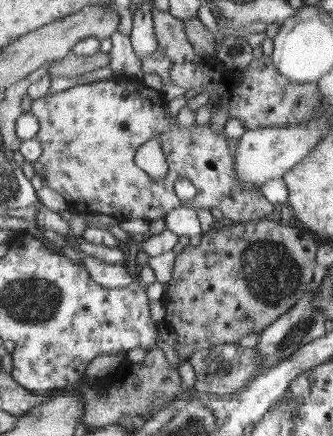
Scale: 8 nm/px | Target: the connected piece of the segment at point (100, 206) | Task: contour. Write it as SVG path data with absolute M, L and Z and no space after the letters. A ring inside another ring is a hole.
M110 78L103 81L94 81L93 83L75 85L74 87L65 89L64 91L50 93L44 98L36 99L32 103L31 112L36 115L36 118L39 120L40 132L35 139L39 141L42 146L42 154L32 163L25 160L20 166L20 169L22 170L24 176L28 178L28 180L33 177L35 169L35 172L40 176L40 178L42 178L43 186L48 186L52 188L52 190L55 190L57 193L59 193L70 205L74 212L81 214L106 214L109 217L113 217L117 221L125 221L134 218L142 218L148 222L165 220L166 216L168 216L172 210L176 210L176 208L180 208L185 204L196 209L197 211L202 208L202 210L212 210L212 212L214 212L214 208L216 208L220 210L222 216L230 218L230 220L238 220L240 222L263 220L266 218L266 216L268 216L268 214L272 214L272 212L276 210L276 208L274 208L275 204L271 203L270 200L264 196L262 190L256 189L254 185L248 185L248 187L244 187L244 185L240 185L240 181L238 181L238 177L236 177L236 171L234 171L234 162L236 162L236 154L238 154L238 144L240 144L240 139L228 138L224 130L214 130L210 122L202 125L201 128L198 126L194 127L194 122L190 128L180 128L180 124L178 124L178 118L170 117L172 116L172 113L170 113L170 115L166 113L166 106L168 106L168 104L169 102L166 101L166 98L164 98L163 89L154 90L152 88L148 88L142 79L137 78L127 80L124 78ZM154 138L158 138L158 140L160 140L160 144L162 144L164 152L166 152L166 156L168 156L170 172L168 175L166 175L166 177L164 177L164 179L154 179L152 175L148 174L145 170L142 170L142 168L140 168L138 163L135 161L137 152L140 150L140 148L142 148L142 144L146 144L146 142L150 142L150 140L154 140ZM182 178L189 179L197 189L196 196L193 199L190 199L188 202L186 202L184 198L178 198L178 196L176 196L176 190L174 190L174 184L176 184L178 180L182 180Z

